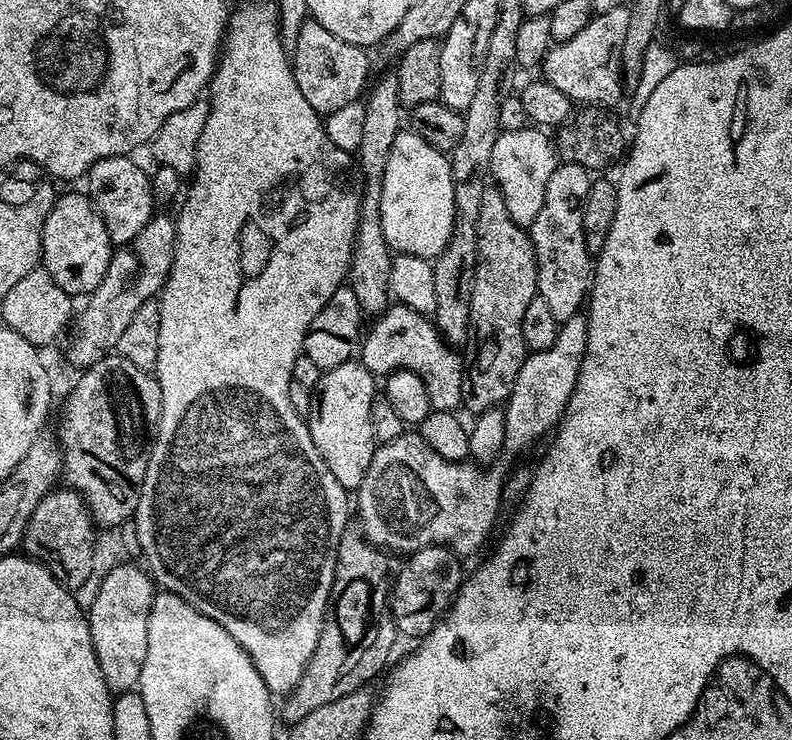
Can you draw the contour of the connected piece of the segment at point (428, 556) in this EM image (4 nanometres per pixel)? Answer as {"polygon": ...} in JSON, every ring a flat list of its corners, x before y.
{"polygon":[[443,544,413,552,405,560,408,561,401,566,400,573,395,573,386,608,391,613,393,625,401,637,423,638,448,611,466,579,466,571,464,572,463,566,460,565,461,557]]}

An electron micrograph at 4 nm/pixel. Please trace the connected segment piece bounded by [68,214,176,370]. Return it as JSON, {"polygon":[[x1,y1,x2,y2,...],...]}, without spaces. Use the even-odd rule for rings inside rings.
{"polygon":[[156,214,150,222,146,222,146,226,142,226,142,230,138,230,138,234,134,234,134,238,130,238,130,242,119,245,113,251,102,282,83,301,84,309,81,312,79,309,74,320,76,333,68,344,68,360,76,370,87,370,109,355,122,338,122,330,130,326,130,318,138,314,138,306,153,299,164,287,174,262,175,241,175,219,171,215]]}

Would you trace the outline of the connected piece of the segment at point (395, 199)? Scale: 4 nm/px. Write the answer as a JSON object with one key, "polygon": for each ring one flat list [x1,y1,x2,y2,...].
{"polygon":[[401,130,394,138,382,178,380,217,382,234,393,253,431,261,440,256,450,242,454,230,452,162,417,132]]}

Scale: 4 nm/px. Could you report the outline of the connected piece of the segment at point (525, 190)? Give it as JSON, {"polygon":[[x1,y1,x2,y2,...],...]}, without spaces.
{"polygon":[[525,126,509,132,501,131,494,142,494,154,490,154,488,171,495,187,500,189,510,218,519,228,531,229,534,218,546,202,546,182,554,174,558,163,557,148,553,137,536,126]]}

